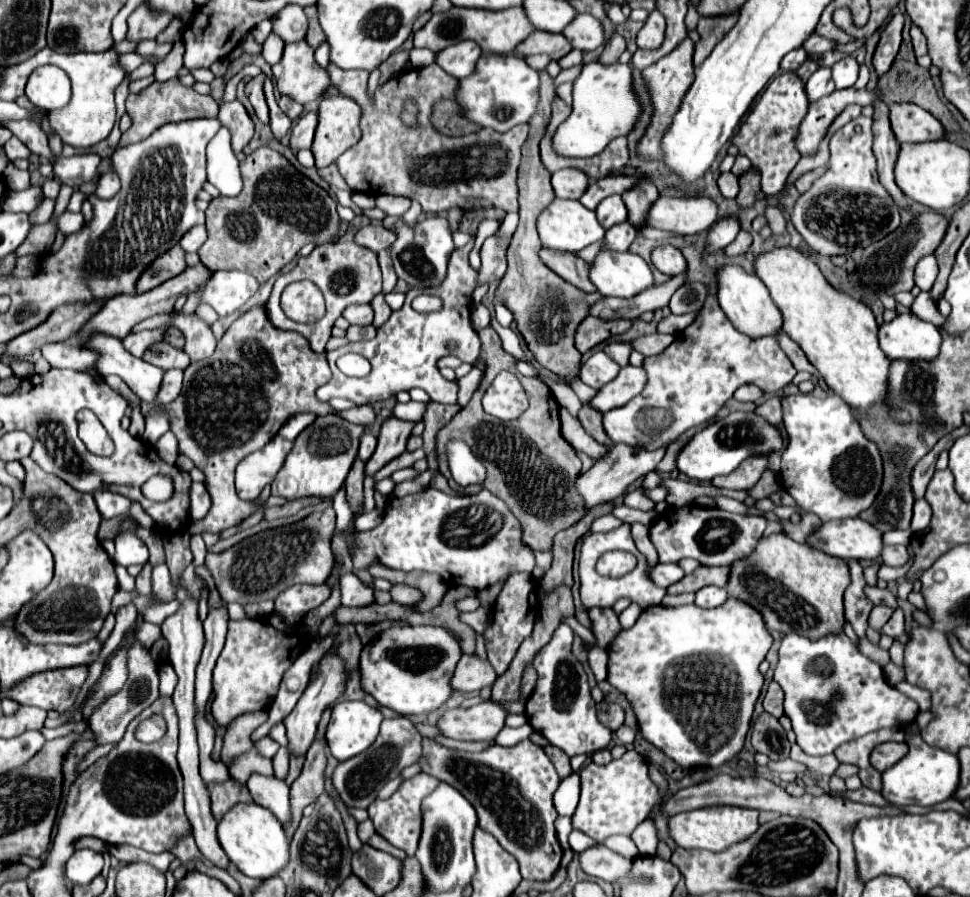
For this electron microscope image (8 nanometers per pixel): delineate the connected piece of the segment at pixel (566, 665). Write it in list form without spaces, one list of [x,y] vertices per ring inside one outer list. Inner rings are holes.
[[[560,625],[550,643],[544,645],[532,665],[538,671],[538,685],[526,701],[526,719],[534,731],[542,733],[552,745],[560,747],[568,757],[574,755],[592,755],[600,749],[606,749],[610,743],[610,731],[596,719],[596,703],[590,697],[590,687],[586,673],[578,659],[570,653],[574,633],[568,625]]]

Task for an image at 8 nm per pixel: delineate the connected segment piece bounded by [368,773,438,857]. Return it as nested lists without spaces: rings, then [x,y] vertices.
[[[418,773],[412,779],[404,779],[402,785],[396,789],[396,793],[388,799],[376,799],[370,807],[368,807],[368,815],[374,823],[374,829],[378,835],[382,835],[384,839],[388,839],[394,847],[406,851],[408,857],[414,855],[416,847],[418,847],[418,839],[420,839],[420,825],[422,825],[422,815],[420,815],[420,803],[422,799],[432,793],[436,789],[438,781],[432,775],[426,773]]]

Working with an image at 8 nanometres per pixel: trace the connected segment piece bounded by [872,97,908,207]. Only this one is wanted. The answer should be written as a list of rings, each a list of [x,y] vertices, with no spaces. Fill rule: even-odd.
[[[876,97],[876,103],[872,103],[874,107],[874,125],[872,125],[872,133],[874,133],[874,155],[878,161],[878,175],[880,175],[880,183],[888,189],[888,193],[894,197],[894,201],[902,207],[908,207],[908,201],[904,197],[904,193],[900,191],[900,187],[894,181],[894,165],[898,159],[898,149],[900,143],[896,143],[894,131],[890,129],[890,119],[888,119],[888,105],[882,101],[882,97]]]

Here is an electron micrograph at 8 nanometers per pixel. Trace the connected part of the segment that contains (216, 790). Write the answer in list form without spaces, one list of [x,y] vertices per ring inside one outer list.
[[[228,779],[228,783],[216,783],[216,787],[208,787],[208,789],[210,789],[212,811],[216,819],[220,819],[236,803],[252,803],[248,787],[234,779]]]

